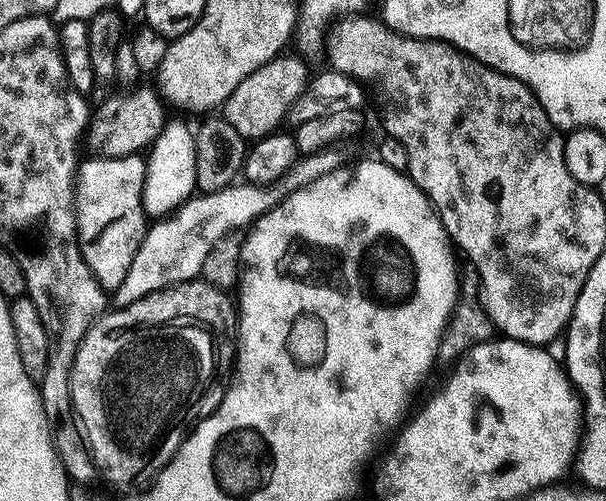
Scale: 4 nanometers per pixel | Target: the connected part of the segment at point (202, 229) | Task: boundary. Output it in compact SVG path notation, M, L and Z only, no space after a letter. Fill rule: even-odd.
M341 144L329 145L315 153L307 153L294 162L294 168L282 178L280 183L269 187L249 183L235 183L215 193L194 195L183 202L169 216L155 220L147 228L146 238L132 259L132 268L120 287L113 290L112 301L115 306L131 305L161 289L179 285L181 281L193 281L199 276L208 259L211 249L220 241L227 240L233 229L245 230L253 226L258 218L281 202L288 191L302 190L306 185L328 176L347 164L346 153ZM246 225L246 226L245 226Z

